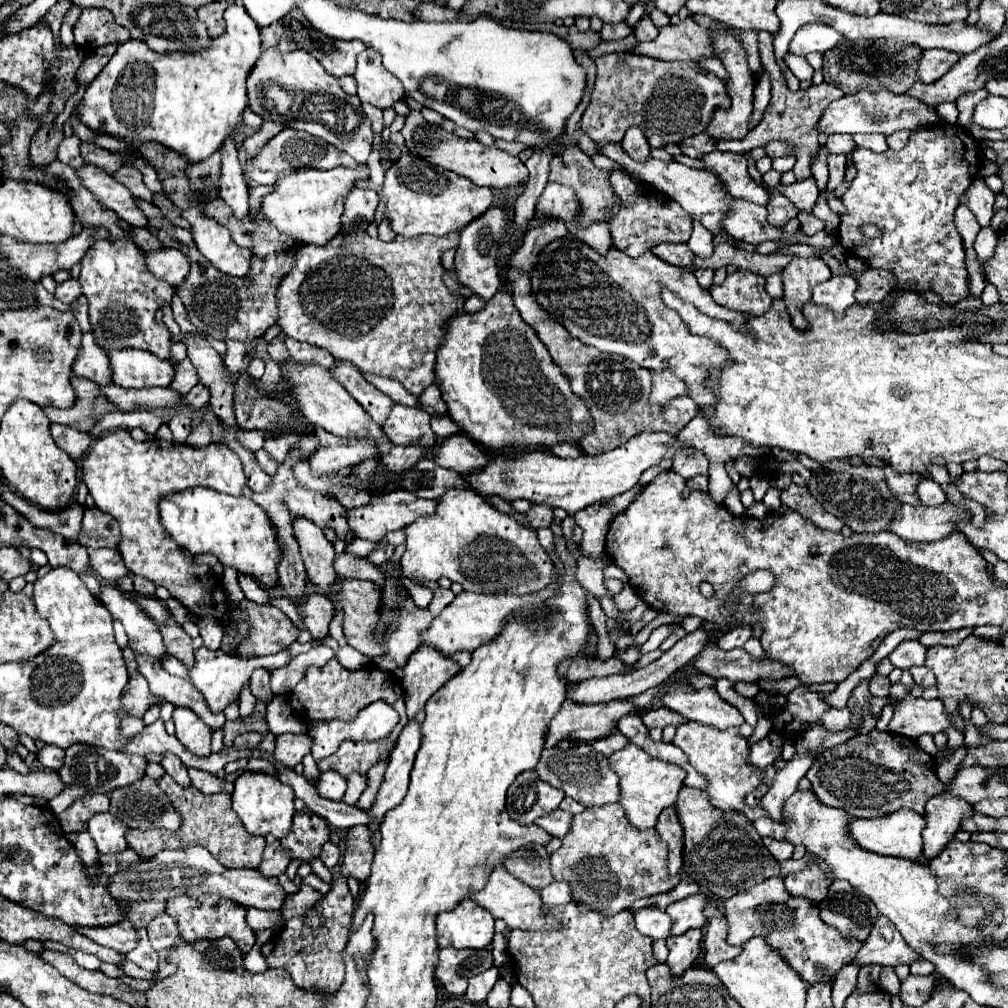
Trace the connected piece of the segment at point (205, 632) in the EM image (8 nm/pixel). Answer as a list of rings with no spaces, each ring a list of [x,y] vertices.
[[[202,618],[199,621],[199,629],[201,629],[201,637],[205,641],[205,647],[219,649],[224,635],[223,625],[212,618]]]

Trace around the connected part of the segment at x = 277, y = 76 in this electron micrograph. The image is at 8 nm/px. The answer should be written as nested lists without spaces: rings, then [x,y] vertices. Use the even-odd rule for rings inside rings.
[[[277,47],[261,53],[261,57],[255,61],[255,65],[247,77],[247,95],[249,95],[249,105],[251,105],[253,113],[261,115],[263,119],[279,121],[281,117],[277,111],[277,97],[281,95],[281,91],[291,93],[285,127],[301,129],[301,131],[307,131],[321,139],[323,139],[323,135],[327,135],[327,141],[331,145],[349,153],[355,161],[359,161],[359,163],[367,161],[367,157],[371,153],[373,131],[371,131],[369,119],[361,111],[359,97],[355,97],[355,95],[351,97],[351,95],[343,93],[341,87],[337,85],[337,79],[331,77],[313,55],[309,55],[307,51],[301,51],[301,49],[281,53]]]

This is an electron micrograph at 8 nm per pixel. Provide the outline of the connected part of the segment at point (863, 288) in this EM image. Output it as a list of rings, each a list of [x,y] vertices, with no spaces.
[[[867,269],[863,272],[854,272],[858,276],[858,287],[855,291],[855,299],[859,305],[881,303],[891,289],[895,287],[895,275],[891,271],[883,269]]]

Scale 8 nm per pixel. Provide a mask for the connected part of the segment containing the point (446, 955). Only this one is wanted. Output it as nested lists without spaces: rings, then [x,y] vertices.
[[[439,949],[439,961],[435,965],[435,981],[441,983],[447,993],[463,995],[467,981],[473,975],[483,973],[493,965],[489,949]]]

